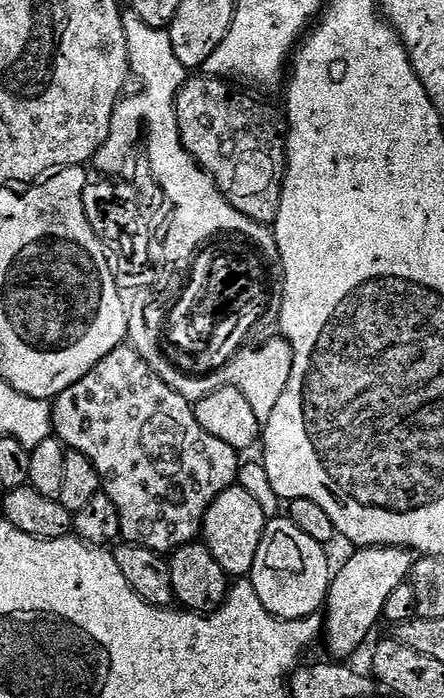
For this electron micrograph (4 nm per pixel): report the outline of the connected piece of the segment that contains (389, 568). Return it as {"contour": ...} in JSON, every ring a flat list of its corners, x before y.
{"contour":[[395,546,361,547,353,552,356,553,340,569,338,567,335,569,332,584,328,587,326,611,322,616,322,632,326,640,328,636,328,648,336,658,352,658,348,656,354,655,367,642,372,627,378,622,381,623,386,598,390,598,391,592,411,577,414,563,413,553,409,549]]}

